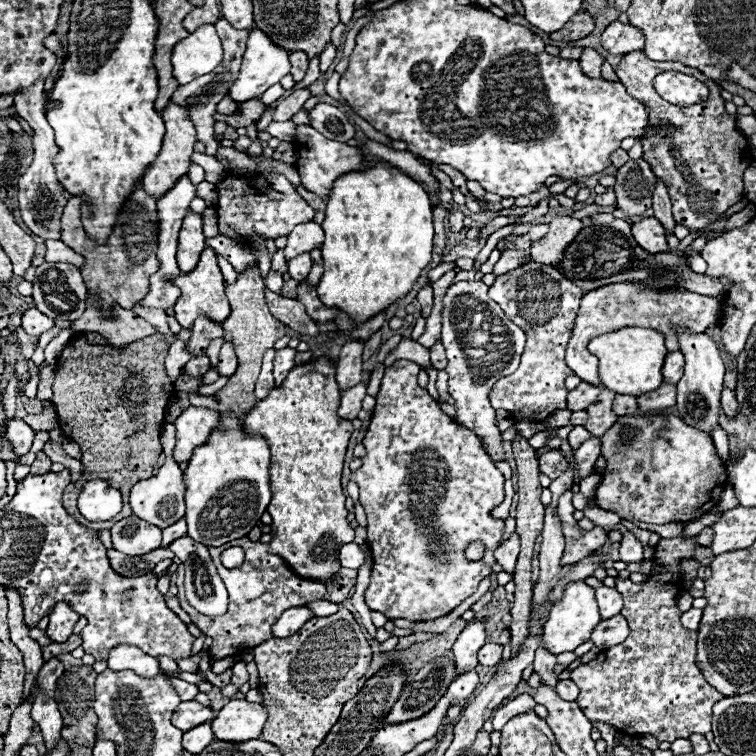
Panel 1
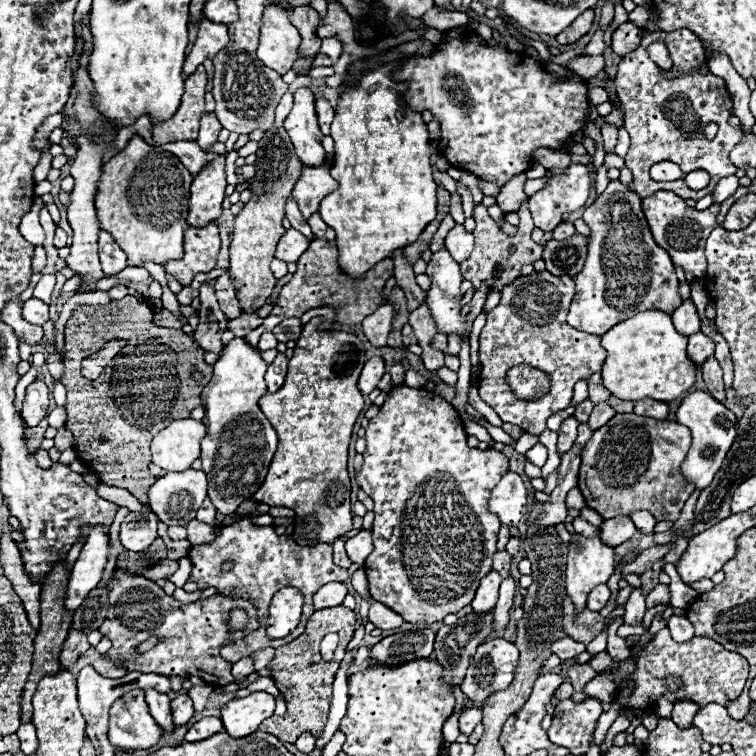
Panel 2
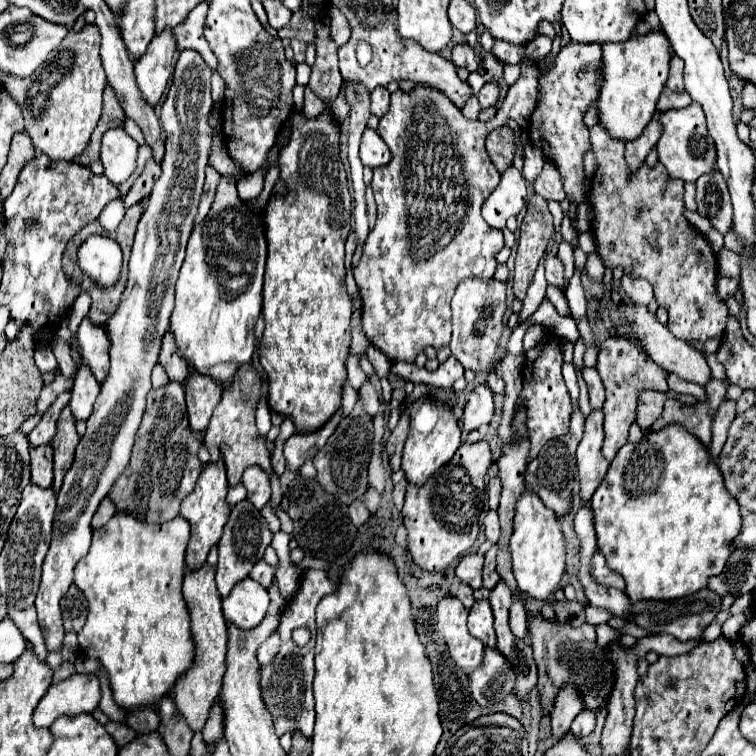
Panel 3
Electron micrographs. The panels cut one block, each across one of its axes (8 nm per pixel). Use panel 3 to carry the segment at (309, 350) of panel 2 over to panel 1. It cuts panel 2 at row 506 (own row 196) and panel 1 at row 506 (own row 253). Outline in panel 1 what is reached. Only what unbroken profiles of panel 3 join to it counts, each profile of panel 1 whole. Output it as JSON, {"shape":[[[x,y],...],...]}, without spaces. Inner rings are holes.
{"shape":[[[320,356],[294,366],[284,384],[270,390],[268,398],[260,400],[244,420],[244,428],[264,434],[270,446],[270,552],[282,556],[302,578],[328,582],[340,570],[340,546],[354,540],[354,528],[346,520],[346,496],[340,486],[344,454],[354,426],[336,414],[340,388],[330,358]]]}

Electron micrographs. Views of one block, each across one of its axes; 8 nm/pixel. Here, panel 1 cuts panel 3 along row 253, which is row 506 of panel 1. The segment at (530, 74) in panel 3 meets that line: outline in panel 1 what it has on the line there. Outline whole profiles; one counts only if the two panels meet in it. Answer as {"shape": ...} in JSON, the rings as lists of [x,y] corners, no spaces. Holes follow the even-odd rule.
{"shape":[[[396,360],[392,366],[386,368],[384,378],[382,378],[380,392],[376,396],[376,408],[372,412],[372,420],[370,420],[368,432],[364,436],[366,456],[362,458],[362,466],[350,474],[350,480],[356,482],[358,488],[360,488],[360,504],[364,506],[366,516],[368,516],[368,526],[366,526],[368,528],[368,546],[370,546],[372,556],[374,556],[370,586],[364,592],[364,600],[366,600],[366,604],[372,610],[386,614],[390,620],[394,620],[394,618],[406,618],[410,622],[426,622],[426,620],[436,620],[440,616],[446,616],[462,600],[466,600],[470,594],[474,594],[476,588],[478,588],[478,584],[480,584],[480,580],[484,580],[486,576],[492,574],[492,564],[496,562],[494,560],[494,550],[500,544],[502,534],[504,534],[504,528],[506,528],[504,520],[498,520],[498,518],[492,516],[492,510],[504,502],[504,476],[502,476],[502,472],[494,466],[494,462],[490,460],[490,456],[484,452],[480,438],[472,430],[468,430],[464,426],[458,426],[450,416],[446,416],[440,410],[438,402],[424,388],[418,386],[418,382],[416,382],[418,372],[420,372],[420,366],[414,364],[414,362],[408,362],[408,360]],[[476,540],[484,542],[484,548],[486,550],[484,550],[484,556],[480,560],[474,560],[472,562],[472,560],[466,560],[464,550],[466,550],[468,544],[476,542]]]}

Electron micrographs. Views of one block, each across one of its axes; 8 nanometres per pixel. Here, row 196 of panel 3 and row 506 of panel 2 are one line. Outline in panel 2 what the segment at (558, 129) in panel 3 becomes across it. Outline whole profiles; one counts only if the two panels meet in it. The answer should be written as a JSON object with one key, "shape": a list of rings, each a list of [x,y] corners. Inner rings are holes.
{"shape":[[[572,488],[572,490],[568,492],[568,498],[566,498],[566,506],[568,506],[568,508],[576,508],[576,510],[582,510],[582,508],[586,508],[584,496],[580,494],[580,490],[578,490],[578,488]]]}

